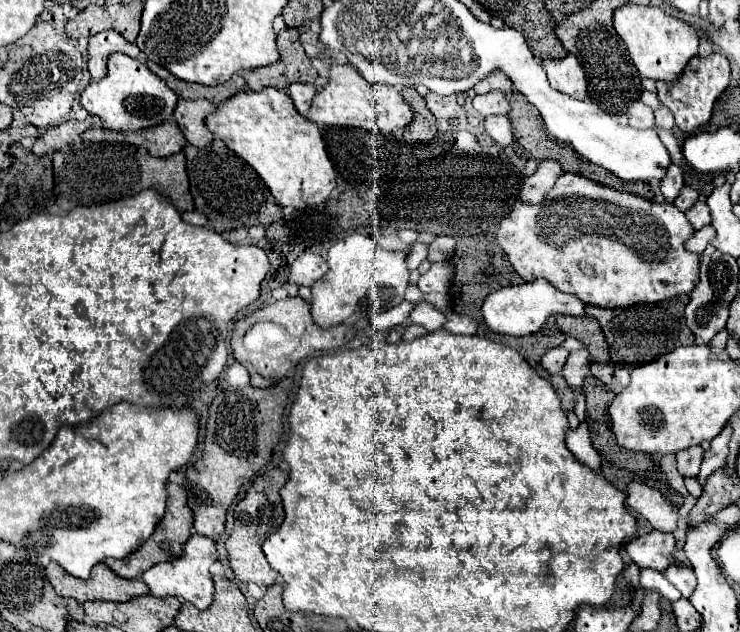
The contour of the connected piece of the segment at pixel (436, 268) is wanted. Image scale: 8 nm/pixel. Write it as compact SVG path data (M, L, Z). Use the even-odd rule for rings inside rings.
M436 262L430 266L430 270L426 274L420 276L418 288L422 292L448 292L448 288L452 284L452 276L454 276L452 264Z

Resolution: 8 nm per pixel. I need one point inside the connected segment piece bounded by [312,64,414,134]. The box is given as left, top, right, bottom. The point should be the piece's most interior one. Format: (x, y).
(382, 109)

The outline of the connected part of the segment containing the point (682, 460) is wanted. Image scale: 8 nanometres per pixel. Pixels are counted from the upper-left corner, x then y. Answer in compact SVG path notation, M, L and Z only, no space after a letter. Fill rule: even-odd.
M690 446L686 450L676 452L676 466L678 466L678 474L684 478L694 478L698 476L700 470L700 462L702 462L702 454L704 450L700 446Z

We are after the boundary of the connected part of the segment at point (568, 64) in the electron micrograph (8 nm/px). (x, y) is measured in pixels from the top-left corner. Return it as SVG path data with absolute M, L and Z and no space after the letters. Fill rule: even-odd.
M568 54L562 60L548 60L544 62L544 70L548 74L548 82L552 88L578 100L582 100L588 94L588 82L576 56Z

